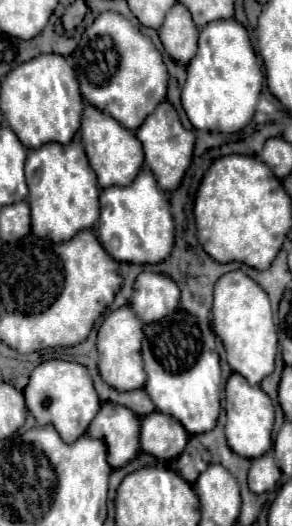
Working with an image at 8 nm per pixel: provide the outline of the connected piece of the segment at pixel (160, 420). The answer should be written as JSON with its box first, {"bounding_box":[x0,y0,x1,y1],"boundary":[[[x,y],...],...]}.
{"bounding_box":[140,411,188,459],"boundary":[[[154,411],[142,419],[140,447],[156,459],[178,457],[184,451],[186,441],[188,433],[182,429],[180,421],[174,421],[174,417],[166,417],[164,413]]]}

